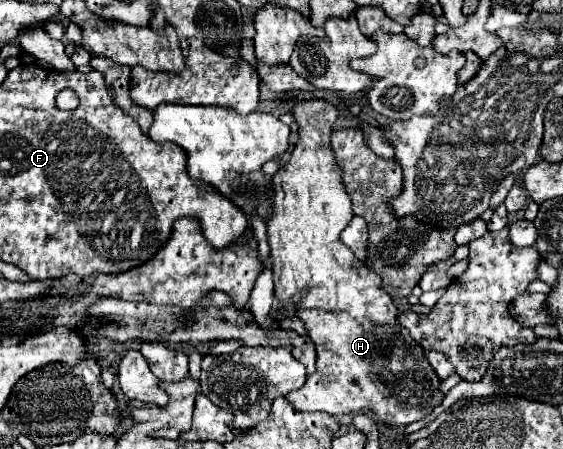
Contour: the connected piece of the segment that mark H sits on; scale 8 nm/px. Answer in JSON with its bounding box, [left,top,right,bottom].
[267,99,443,427]

